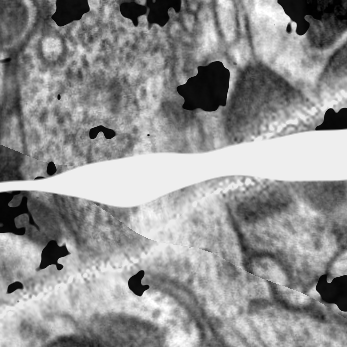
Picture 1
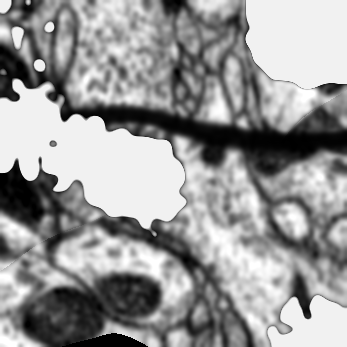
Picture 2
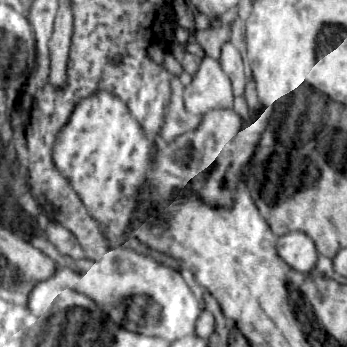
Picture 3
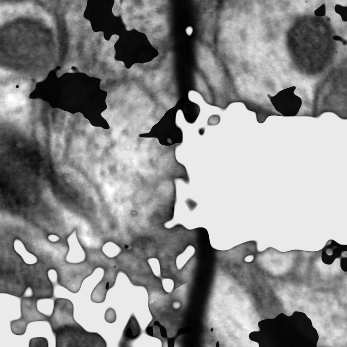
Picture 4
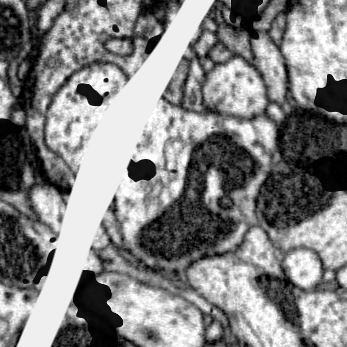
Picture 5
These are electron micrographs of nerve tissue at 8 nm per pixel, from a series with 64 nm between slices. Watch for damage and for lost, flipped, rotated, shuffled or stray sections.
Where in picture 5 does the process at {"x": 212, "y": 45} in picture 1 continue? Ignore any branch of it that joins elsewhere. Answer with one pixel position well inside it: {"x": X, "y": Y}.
{"x": 235, "y": 89}

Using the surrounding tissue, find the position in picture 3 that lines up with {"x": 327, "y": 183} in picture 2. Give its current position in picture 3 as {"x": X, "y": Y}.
{"x": 329, "y": 216}

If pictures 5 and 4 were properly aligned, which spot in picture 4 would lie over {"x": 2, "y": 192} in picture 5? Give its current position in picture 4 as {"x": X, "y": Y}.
{"x": 20, "y": 205}

